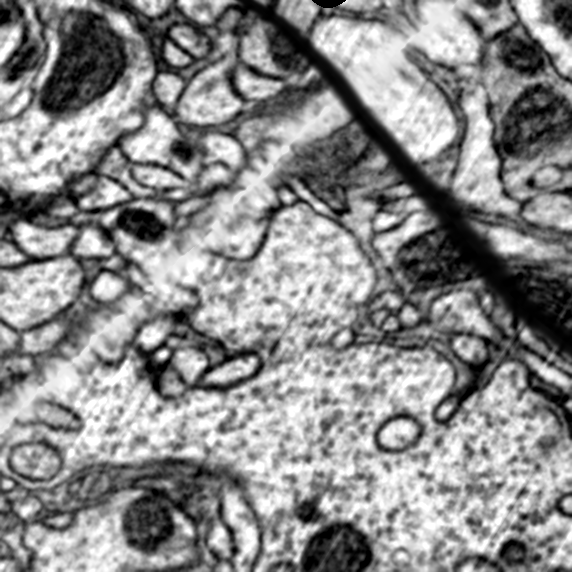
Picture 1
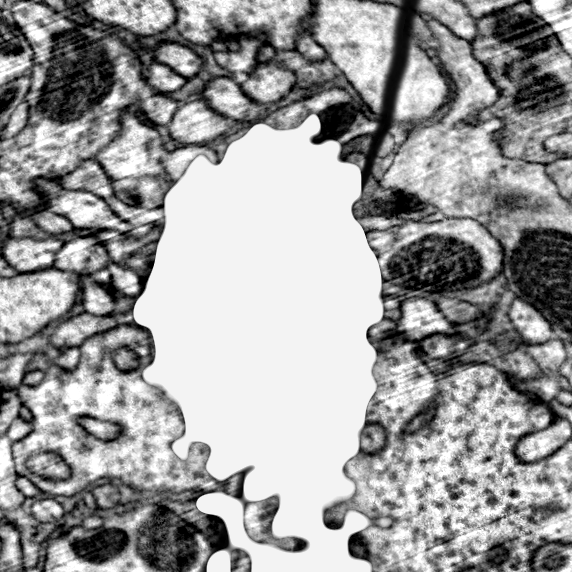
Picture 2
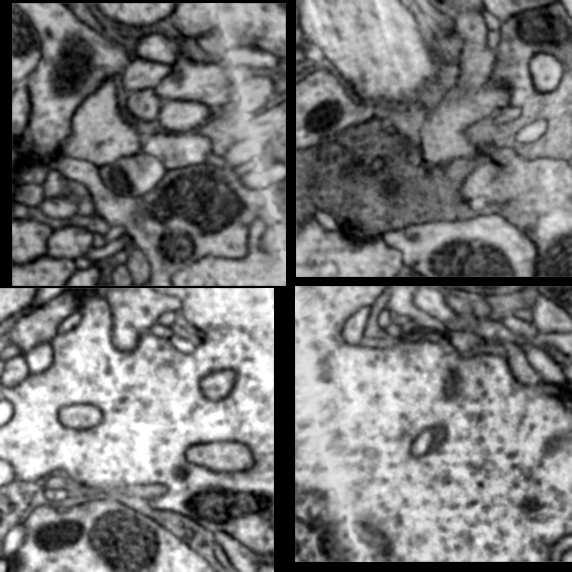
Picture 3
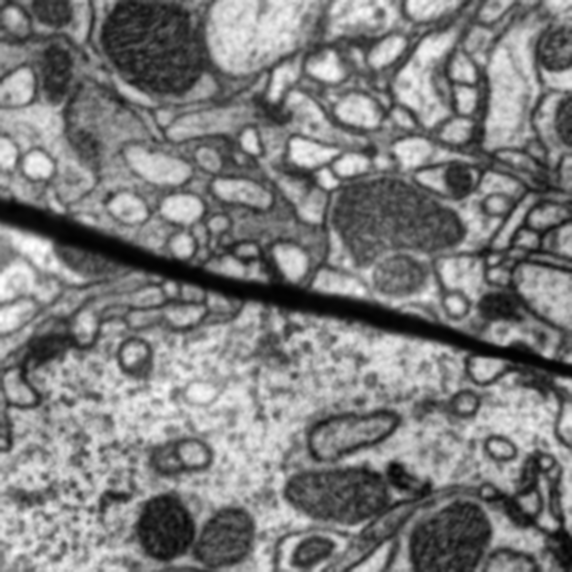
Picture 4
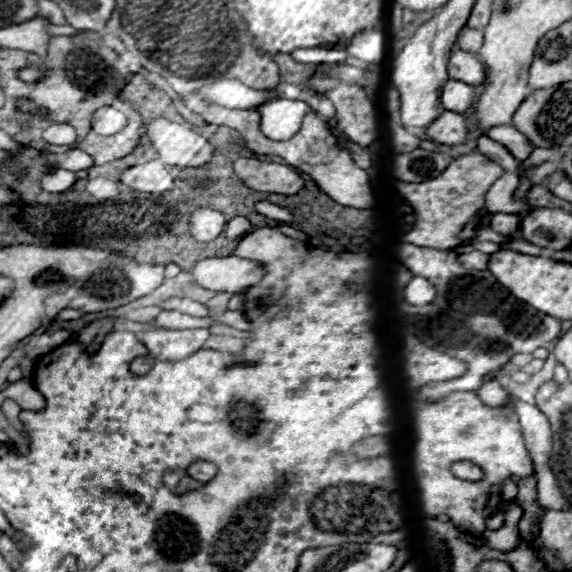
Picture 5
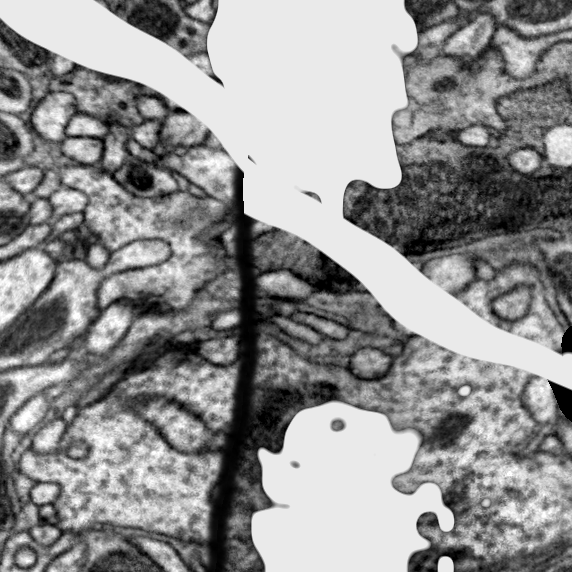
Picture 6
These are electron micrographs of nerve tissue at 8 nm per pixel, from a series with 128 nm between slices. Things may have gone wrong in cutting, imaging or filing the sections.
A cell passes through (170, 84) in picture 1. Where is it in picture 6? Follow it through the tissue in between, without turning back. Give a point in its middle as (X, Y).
(85, 150)

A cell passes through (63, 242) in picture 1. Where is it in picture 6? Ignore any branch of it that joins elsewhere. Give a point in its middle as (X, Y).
(0, 217)

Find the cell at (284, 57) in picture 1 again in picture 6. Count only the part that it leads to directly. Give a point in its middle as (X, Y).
(188, 129)

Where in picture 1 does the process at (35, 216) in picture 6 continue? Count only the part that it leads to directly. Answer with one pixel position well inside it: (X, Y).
(90, 244)

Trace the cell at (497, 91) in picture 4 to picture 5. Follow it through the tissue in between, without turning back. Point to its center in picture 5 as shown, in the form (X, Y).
(529, 6)

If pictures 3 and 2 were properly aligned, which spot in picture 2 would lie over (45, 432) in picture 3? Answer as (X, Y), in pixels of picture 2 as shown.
(76, 443)

